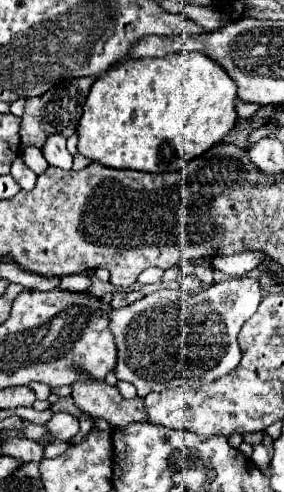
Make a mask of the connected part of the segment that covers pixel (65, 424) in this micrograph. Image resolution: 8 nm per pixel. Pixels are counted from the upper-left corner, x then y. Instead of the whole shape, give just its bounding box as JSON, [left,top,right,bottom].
[42,412,78,446]

